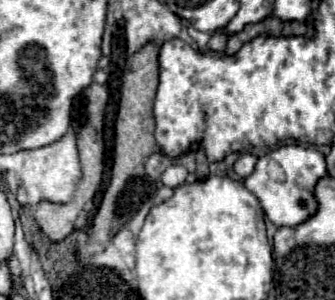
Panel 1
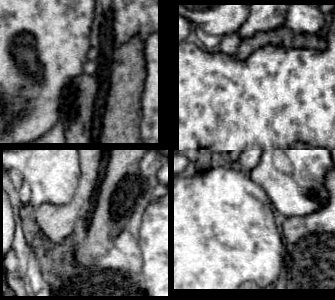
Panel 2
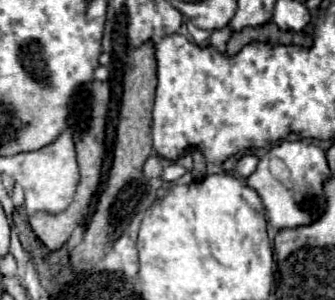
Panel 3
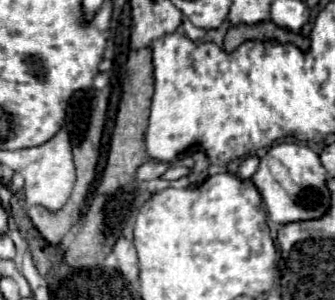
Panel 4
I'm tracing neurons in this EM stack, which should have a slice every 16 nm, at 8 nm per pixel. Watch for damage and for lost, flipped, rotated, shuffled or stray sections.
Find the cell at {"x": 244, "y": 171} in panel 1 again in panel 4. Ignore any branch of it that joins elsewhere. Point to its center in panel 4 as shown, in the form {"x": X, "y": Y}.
{"x": 249, "y": 167}

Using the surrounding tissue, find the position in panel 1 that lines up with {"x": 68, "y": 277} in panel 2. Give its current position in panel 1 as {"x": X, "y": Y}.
{"x": 67, "y": 276}

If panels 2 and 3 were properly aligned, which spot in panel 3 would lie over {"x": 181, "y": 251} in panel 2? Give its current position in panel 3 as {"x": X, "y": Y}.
{"x": 177, "y": 266}

